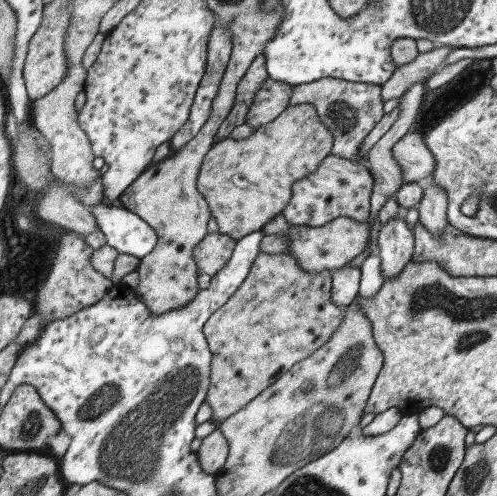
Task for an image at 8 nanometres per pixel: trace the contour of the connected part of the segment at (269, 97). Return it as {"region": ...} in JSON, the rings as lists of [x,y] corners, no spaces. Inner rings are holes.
{"region":[[[267,78],[256,92],[256,98],[246,112],[246,124],[257,128],[260,125],[272,122],[282,114],[290,104],[292,86],[284,82]]]}

